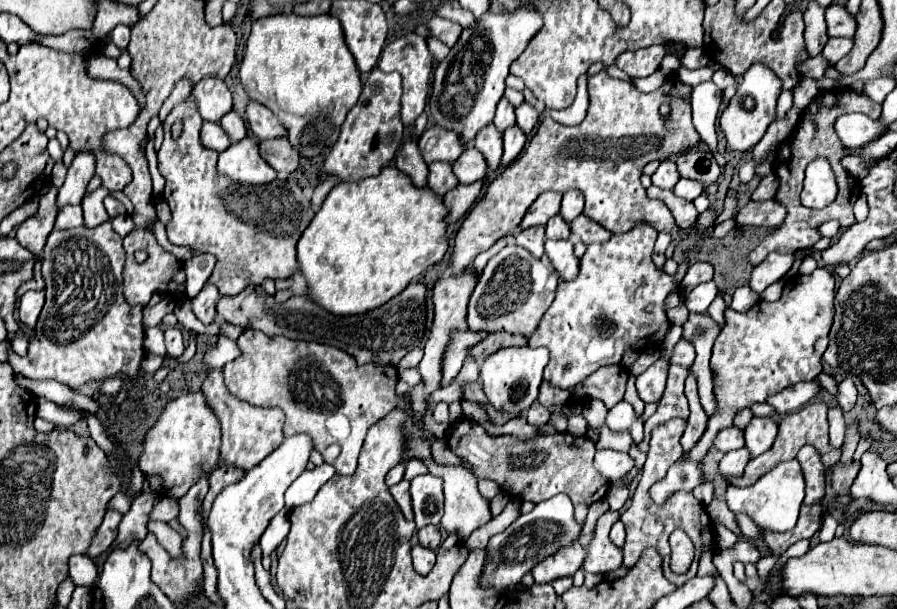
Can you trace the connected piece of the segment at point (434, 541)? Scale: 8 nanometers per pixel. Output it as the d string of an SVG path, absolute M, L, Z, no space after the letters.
M423 526L417 530L417 540L421 546L425 548L439 548L441 544L441 532L439 532L439 526Z

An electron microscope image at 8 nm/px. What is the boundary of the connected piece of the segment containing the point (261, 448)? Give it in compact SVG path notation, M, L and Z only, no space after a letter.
M213 370L203 386L201 392L209 404L209 408L213 410L213 414L217 416L219 424L221 424L221 460L229 466L241 468L241 470L249 470L255 464L259 464L261 460L265 460L275 448L279 448L279 444L283 442L283 422L285 416L283 412L279 412L279 408L259 408L253 404L247 404L235 396L231 396L231 392L227 392L225 384L223 384L223 372L221 370Z

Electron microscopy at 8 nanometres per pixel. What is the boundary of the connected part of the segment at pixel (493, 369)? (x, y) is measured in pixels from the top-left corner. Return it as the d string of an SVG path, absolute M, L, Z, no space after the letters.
M503 348L489 356L481 366L481 382L483 392L489 404L497 412L505 414L523 414L539 396L539 386L543 382L543 370L549 364L549 350L547 348Z

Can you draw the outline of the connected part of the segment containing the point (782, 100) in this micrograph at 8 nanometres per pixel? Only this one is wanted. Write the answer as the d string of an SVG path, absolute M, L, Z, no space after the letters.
M783 91L781 96L779 96L779 100L777 100L777 116L775 116L775 120L783 120L785 118L785 112L789 112L792 106L793 91Z

